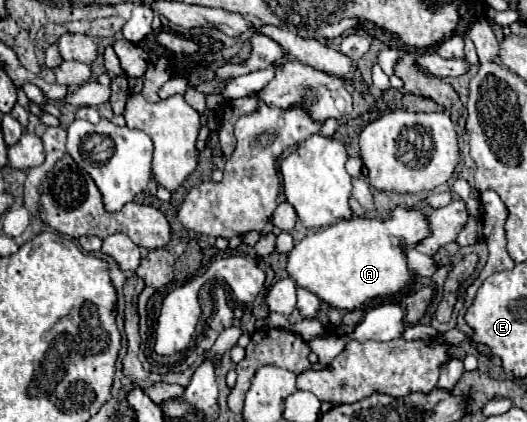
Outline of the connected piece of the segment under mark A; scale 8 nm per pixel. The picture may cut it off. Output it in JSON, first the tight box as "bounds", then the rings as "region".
{"bounds":[286,207,430,309],"region":[[[394,207],[384,219],[370,219],[370,217],[352,217],[348,221],[338,221],[330,227],[318,229],[310,235],[306,235],[304,241],[296,243],[296,247],[288,253],[288,267],[286,271],[290,277],[304,289],[316,293],[322,301],[336,309],[358,309],[368,299],[374,297],[386,297],[386,295],[398,295],[408,293],[412,285],[412,269],[406,261],[408,247],[416,247],[420,241],[430,237],[430,221],[428,215],[420,207]]]}

